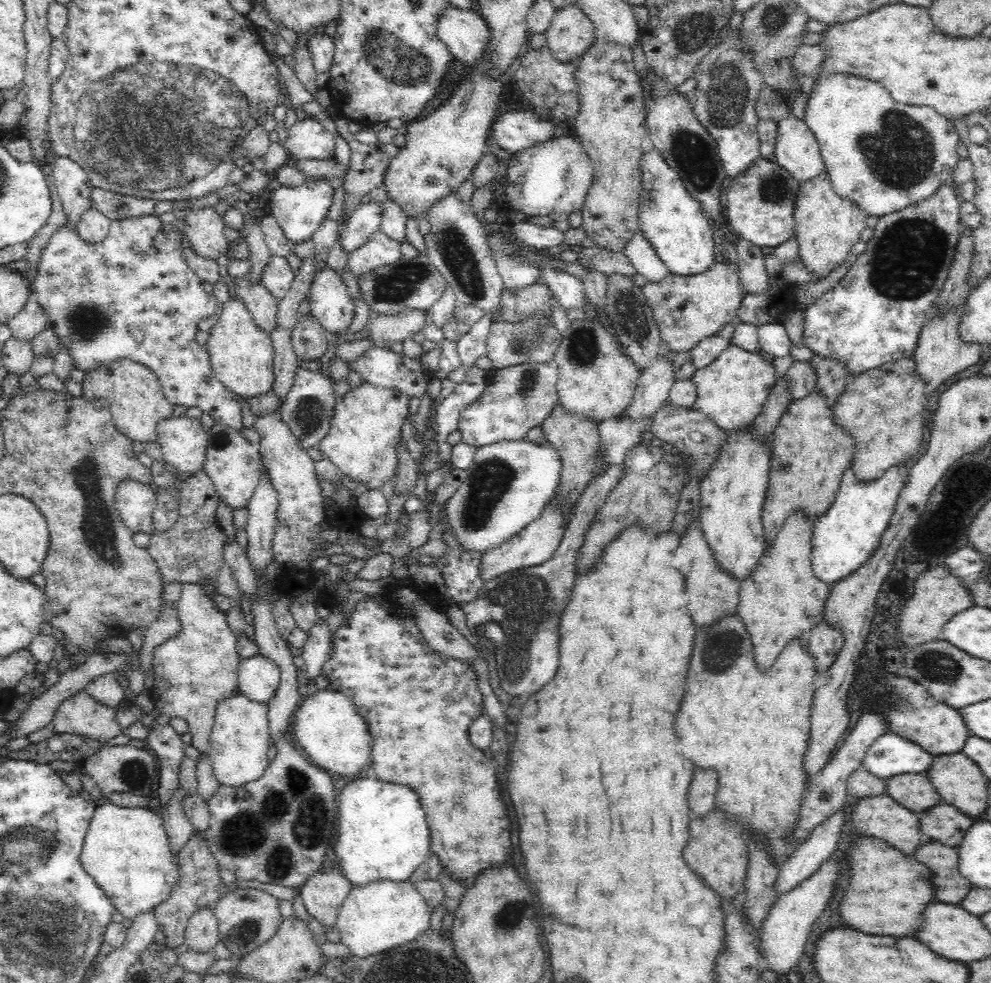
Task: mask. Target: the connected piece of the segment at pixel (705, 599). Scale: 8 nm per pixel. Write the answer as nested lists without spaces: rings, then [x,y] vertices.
[[[699,514],[691,529],[680,538],[676,550],[677,562],[680,560],[680,570],[686,578],[686,596],[688,596],[688,612],[692,612],[692,620],[696,620],[696,628],[700,624],[712,624],[712,620],[720,620],[720,616],[732,616],[739,603],[740,581],[726,573],[712,555],[699,524]]]

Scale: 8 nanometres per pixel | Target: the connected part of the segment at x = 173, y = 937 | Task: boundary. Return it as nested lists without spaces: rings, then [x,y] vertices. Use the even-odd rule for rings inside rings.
[[[193,837],[179,852],[181,880],[174,886],[172,897],[153,910],[154,920],[158,929],[164,934],[164,947],[174,951],[185,944],[185,932],[188,920],[201,907],[214,908],[217,903],[227,896],[231,889],[220,877],[220,866],[211,854],[204,838]]]

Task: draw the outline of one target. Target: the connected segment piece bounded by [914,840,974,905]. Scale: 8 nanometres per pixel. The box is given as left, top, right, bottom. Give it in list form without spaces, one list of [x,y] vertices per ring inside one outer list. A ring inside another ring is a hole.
[[[925,840],[914,853],[914,858],[924,862],[934,872],[938,901],[958,905],[973,892],[974,887],[960,874],[958,848]]]

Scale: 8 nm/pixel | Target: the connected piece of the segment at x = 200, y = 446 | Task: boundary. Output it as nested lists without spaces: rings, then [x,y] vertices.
[[[172,416],[157,424],[156,434],[165,462],[170,463],[177,472],[194,474],[203,470],[207,450],[207,432],[202,429],[200,420],[189,420],[187,416],[183,418]]]

